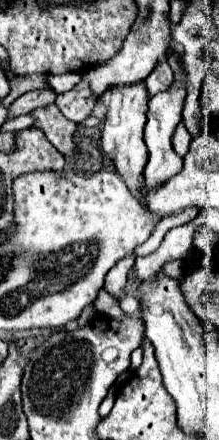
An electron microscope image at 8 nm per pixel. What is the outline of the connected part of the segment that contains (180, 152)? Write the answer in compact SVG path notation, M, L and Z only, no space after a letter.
M181 124L177 126L175 130L175 136L173 136L173 148L177 150L177 156L185 156L187 154L187 148L189 148L189 142L191 142L191 134L187 132L187 128Z

